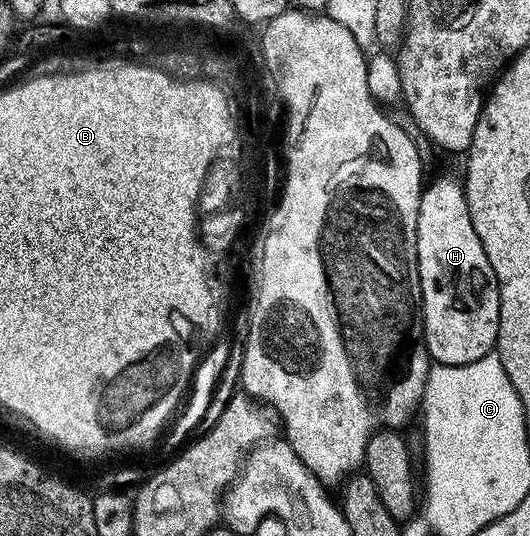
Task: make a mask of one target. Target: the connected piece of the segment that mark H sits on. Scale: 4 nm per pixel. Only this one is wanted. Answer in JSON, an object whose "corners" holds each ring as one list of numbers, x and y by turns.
{"corners":[[440,178,433,186,428,184,423,187,418,208,418,228,416,229,416,271,420,277,420,312,424,325,424,346,428,349,429,359,433,363,440,363,444,366,460,366,491,355,496,348,498,316,500,315,498,280,494,276,494,268,490,264,490,260,486,260,486,248,482,248,482,240,478,240,478,232,474,232,474,224,470,220,470,212,464,199,464,187,457,179,455,182,452,178]]}

